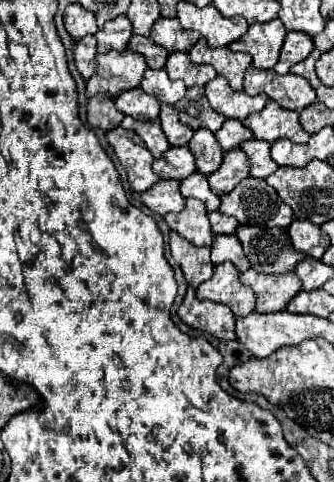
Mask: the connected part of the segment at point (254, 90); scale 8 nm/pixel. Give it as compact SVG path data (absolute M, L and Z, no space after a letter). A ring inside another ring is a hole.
M249 67L245 73L243 91L247 95L267 93L269 99L277 101L281 107L291 111L301 111L313 101L317 101L315 89L309 85L307 79L293 73L277 75L273 69L267 71L267 69Z

